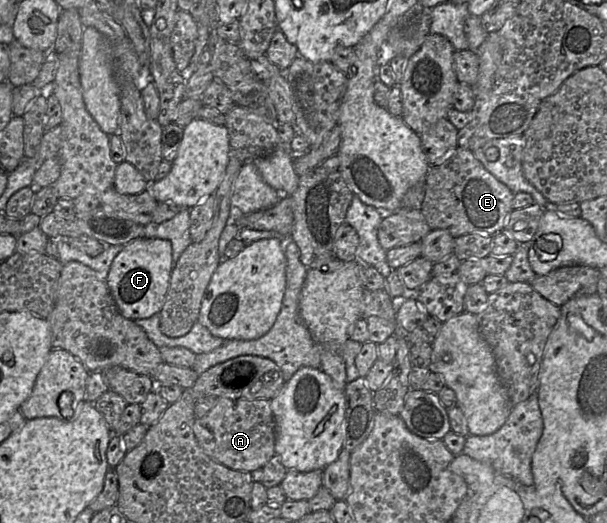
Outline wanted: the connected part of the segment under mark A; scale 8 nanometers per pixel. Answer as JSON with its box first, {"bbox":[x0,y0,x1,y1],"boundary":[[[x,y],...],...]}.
{"bbox":[193,397,275,473],"boundary":[[[216,397],[215,406],[201,418],[196,418],[193,431],[199,446],[214,461],[241,472],[251,473],[263,468],[275,455],[275,421],[268,399],[229,399]]]}

